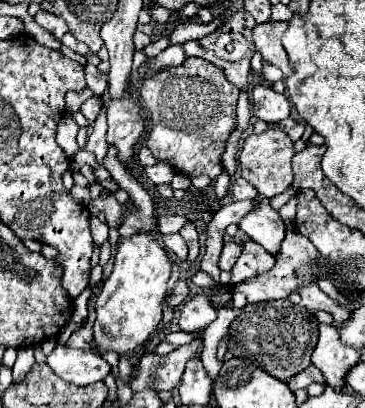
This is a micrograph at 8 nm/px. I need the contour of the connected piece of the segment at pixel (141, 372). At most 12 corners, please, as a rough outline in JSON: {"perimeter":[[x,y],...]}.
{"perimeter":[[202,332],[167,355],[144,354],[132,390],[178,386],[184,366],[200,356]]}

